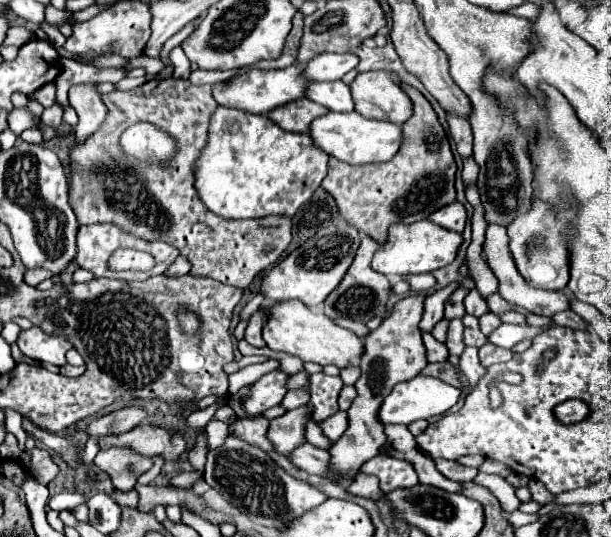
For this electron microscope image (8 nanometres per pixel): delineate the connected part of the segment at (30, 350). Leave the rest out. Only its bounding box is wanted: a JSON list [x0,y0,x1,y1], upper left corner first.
[16,327,72,367]

